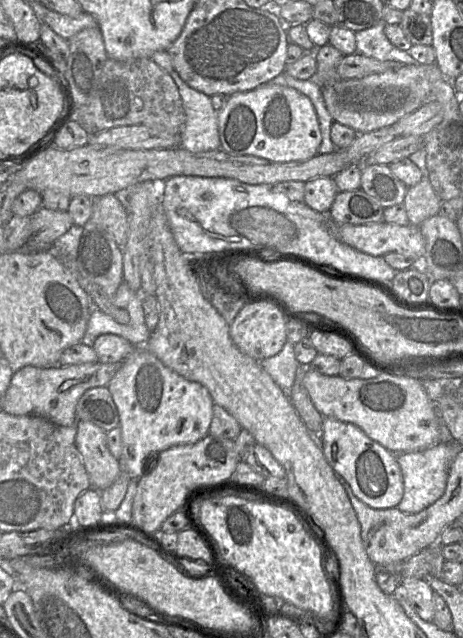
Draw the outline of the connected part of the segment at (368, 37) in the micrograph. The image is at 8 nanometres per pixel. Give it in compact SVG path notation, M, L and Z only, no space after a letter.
M381 20L377 25L355 32L356 54L375 58L380 61L399 61L403 64L418 64L409 54L394 46L385 34L387 23Z

